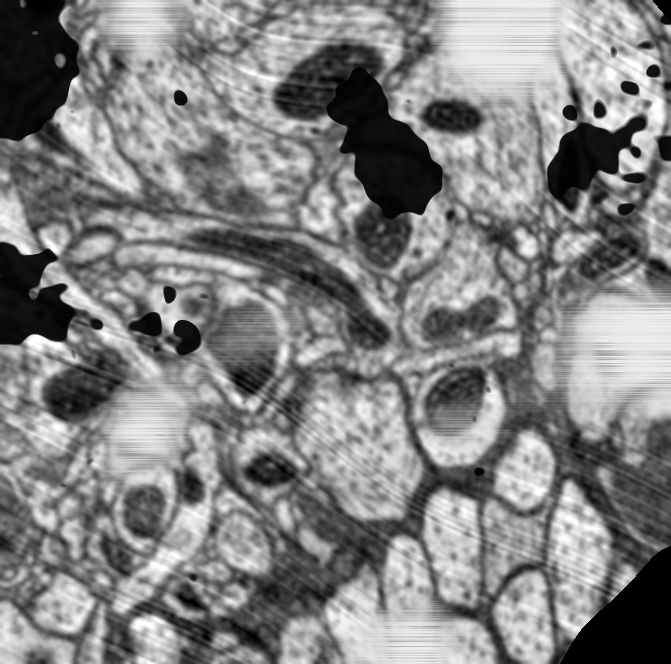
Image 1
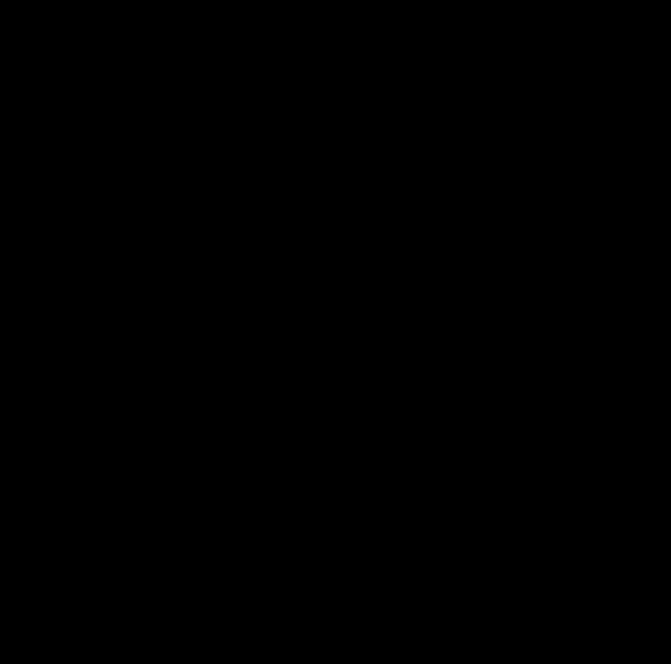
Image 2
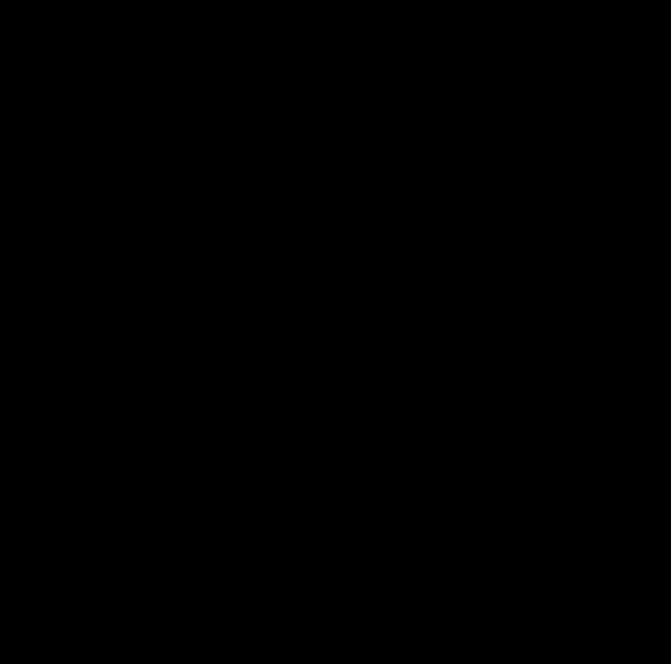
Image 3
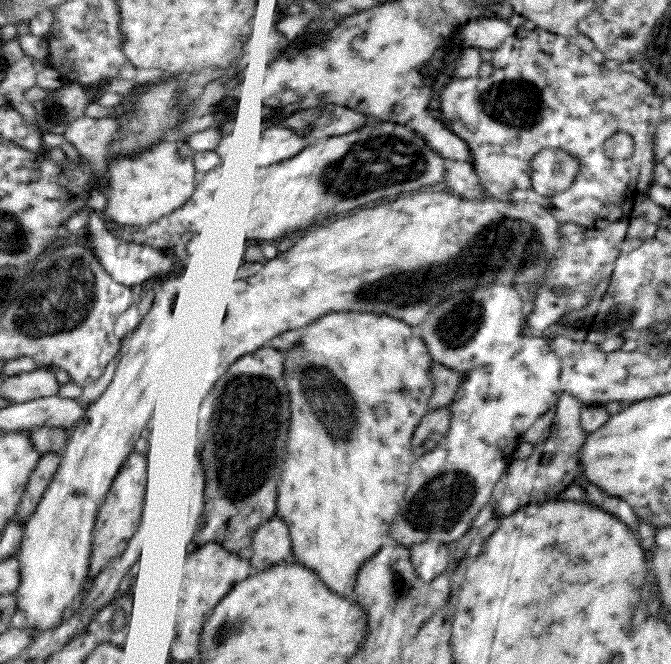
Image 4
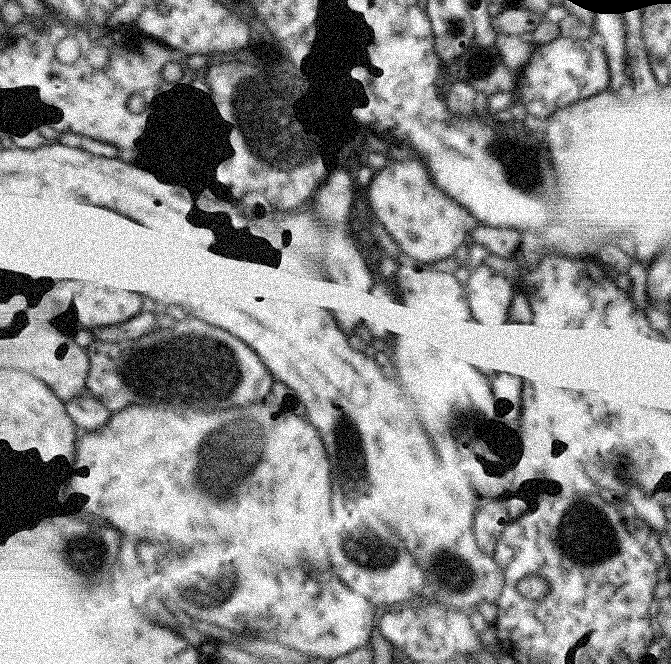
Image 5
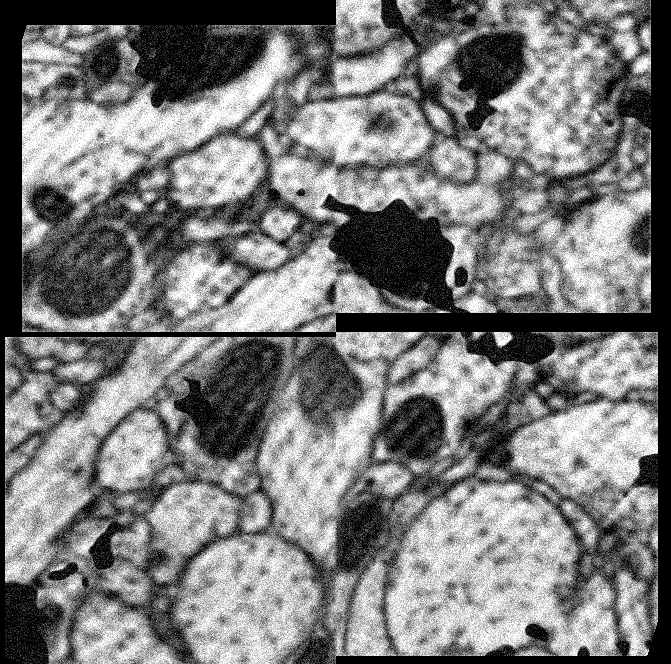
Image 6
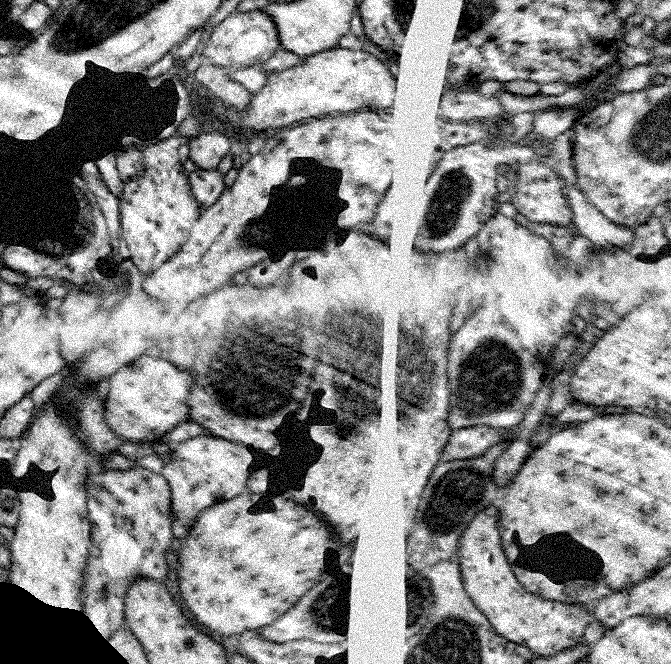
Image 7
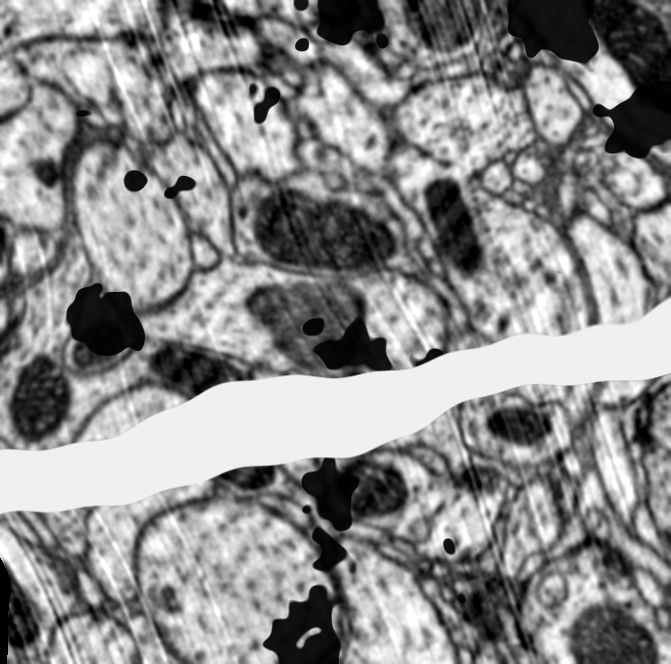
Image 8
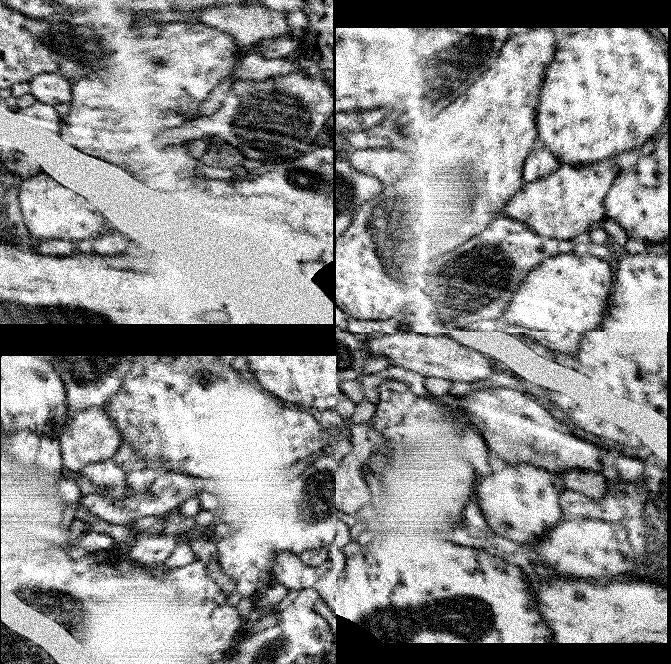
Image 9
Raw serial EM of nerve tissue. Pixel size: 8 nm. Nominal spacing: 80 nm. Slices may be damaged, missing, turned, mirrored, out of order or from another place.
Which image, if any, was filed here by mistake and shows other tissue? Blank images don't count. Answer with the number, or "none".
1

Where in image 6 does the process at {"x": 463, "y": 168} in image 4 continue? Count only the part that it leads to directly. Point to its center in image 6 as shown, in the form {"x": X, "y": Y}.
{"x": 449, "y": 159}

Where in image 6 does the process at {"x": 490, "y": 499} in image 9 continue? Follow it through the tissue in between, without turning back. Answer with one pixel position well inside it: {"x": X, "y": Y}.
{"x": 343, "y": 75}

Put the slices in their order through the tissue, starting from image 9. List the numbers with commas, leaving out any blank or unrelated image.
9, 8, 7, 6, 5, 4

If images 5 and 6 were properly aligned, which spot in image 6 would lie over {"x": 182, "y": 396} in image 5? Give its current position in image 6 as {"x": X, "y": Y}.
{"x": 256, "y": 401}

